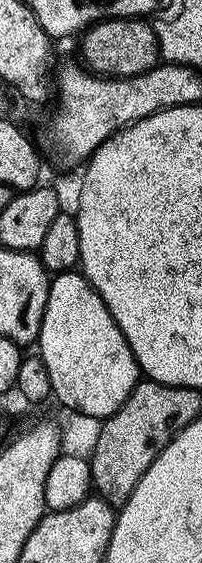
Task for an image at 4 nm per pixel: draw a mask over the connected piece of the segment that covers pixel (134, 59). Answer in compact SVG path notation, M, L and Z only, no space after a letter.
M107 17L86 29L81 35L83 63L94 73L108 77L132 77L146 73L160 62L157 29L147 19Z

